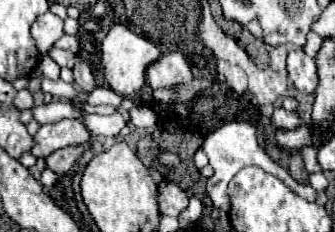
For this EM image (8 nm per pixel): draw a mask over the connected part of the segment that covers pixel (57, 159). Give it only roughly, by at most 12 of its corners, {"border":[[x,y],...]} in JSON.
{"border":[[90,143],[58,149],[46,157],[48,169],[64,175]]}

